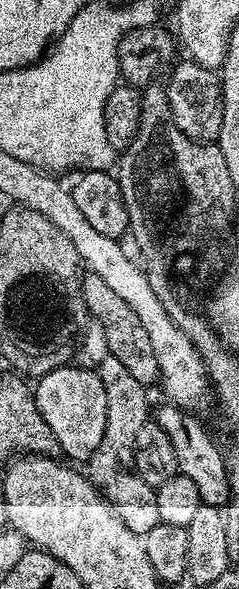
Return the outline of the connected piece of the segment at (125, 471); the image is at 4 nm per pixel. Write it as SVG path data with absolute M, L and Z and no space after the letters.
M108 355L104 359L98 371L102 378L102 386L106 386L106 434L102 438L102 442L98 442L98 450L94 450L94 454L86 462L86 475L92 484L100 489L104 499L112 505L118 518L122 518L122 522L126 522L126 526L130 526L130 530L143 534L149 532L155 524L160 523L156 489L149 486L136 473L134 467L136 462L136 432L142 430L142 426L150 418L150 408L148 412L149 389L142 382L138 382L138 378L134 378L134 374L130 374L130 370L126 370L126 366L122 366L122 362L118 362L118 358L114 358L112 355Z

